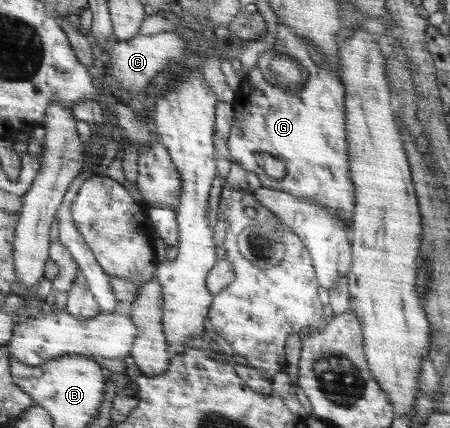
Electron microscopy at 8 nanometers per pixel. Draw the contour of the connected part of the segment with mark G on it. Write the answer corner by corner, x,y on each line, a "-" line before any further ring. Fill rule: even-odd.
278,22
275,38
274,50
278,56
270,66
270,79
267,79
263,72
257,69
257,66
248,72
242,72
242,83
233,100
234,119
227,141
232,160
240,164
244,170
255,172
263,187
316,201
334,215
338,215
348,225
348,228
351,228
355,193
352,177
350,177
350,159
348,159
348,143
346,143
346,111
344,111
346,89
339,77
323,64
323,57
306,38
294,34
282,22
-
300,67
308,72
308,81
300,90
292,93
290,85
298,83
302,77
-
260,151
267,152
281,160
285,164
286,175
276,178
264,173
263,167
255,160
257,152

